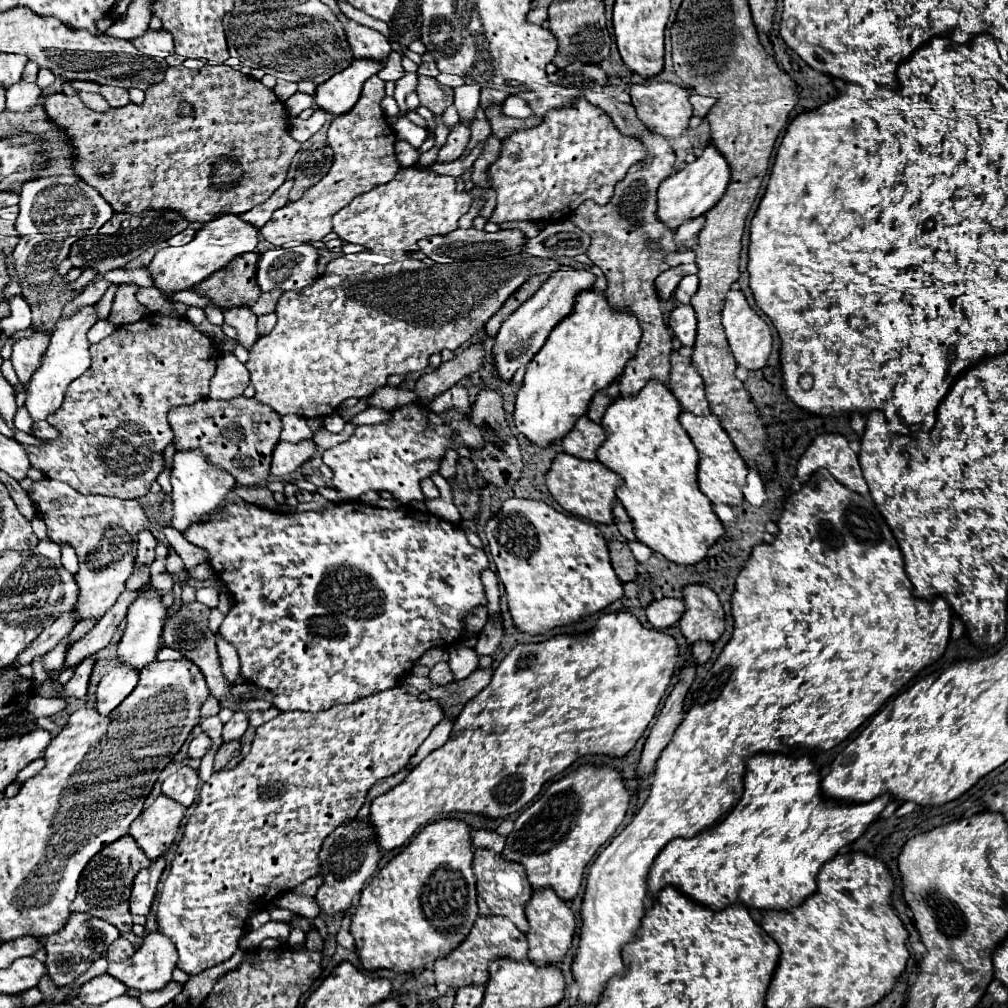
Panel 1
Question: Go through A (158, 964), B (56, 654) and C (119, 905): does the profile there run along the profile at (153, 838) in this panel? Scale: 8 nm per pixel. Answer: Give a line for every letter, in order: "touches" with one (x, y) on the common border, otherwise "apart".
A: apart
B: apart
C: touches (140, 846)

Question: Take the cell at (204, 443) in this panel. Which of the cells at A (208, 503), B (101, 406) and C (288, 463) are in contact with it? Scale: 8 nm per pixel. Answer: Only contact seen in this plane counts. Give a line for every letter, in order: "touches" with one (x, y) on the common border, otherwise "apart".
A: touches (211, 463)
B: touches (178, 406)
C: touches (271, 458)

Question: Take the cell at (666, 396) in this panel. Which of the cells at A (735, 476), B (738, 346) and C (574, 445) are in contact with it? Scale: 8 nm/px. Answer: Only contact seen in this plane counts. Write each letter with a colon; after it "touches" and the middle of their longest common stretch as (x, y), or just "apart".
A: touches (697, 459)
B: apart
C: touches (603, 441)

